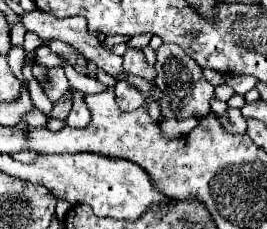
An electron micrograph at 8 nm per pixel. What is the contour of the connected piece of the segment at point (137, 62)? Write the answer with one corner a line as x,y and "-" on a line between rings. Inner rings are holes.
128,49
126,55
124,55
124,63
122,63
122,69
126,75
138,75
146,81
152,81
156,77
156,71
154,67
150,67
146,63
146,57
142,51
136,51
136,49

